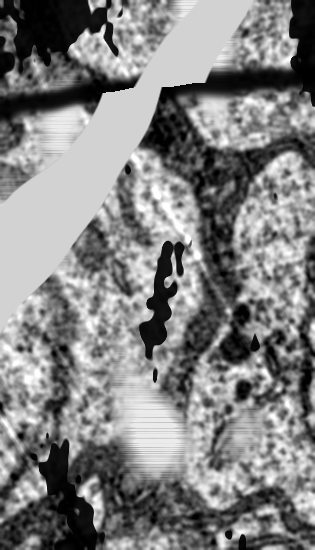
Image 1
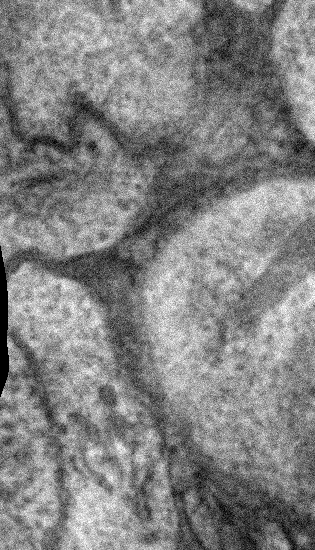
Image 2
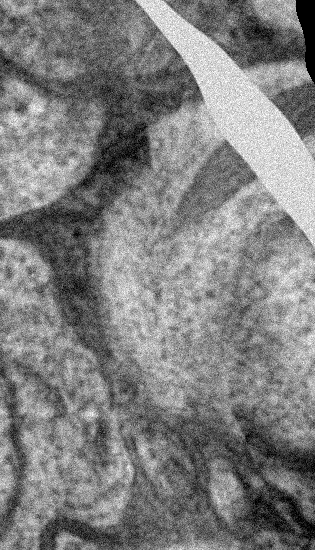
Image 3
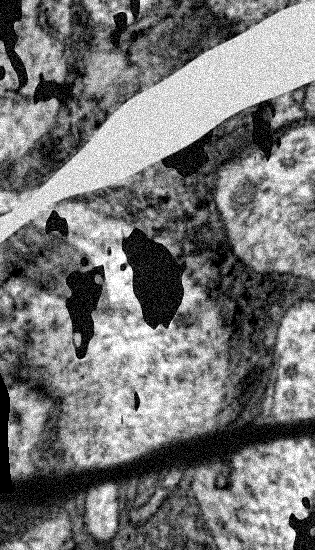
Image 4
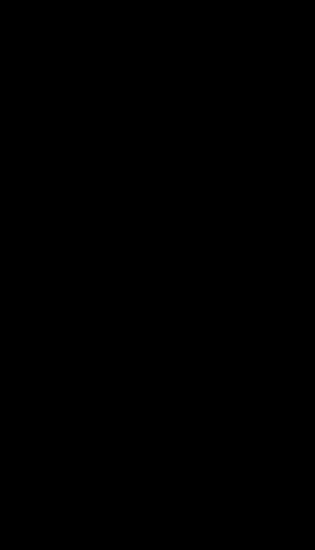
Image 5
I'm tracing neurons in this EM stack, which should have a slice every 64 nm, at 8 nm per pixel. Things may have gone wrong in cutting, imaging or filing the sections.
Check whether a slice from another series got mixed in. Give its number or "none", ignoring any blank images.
none

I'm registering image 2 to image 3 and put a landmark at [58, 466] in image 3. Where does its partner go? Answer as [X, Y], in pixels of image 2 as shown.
[104, 509]

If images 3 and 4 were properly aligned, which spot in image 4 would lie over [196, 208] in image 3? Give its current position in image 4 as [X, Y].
[104, 315]

